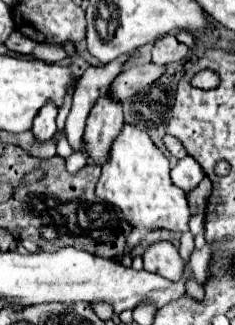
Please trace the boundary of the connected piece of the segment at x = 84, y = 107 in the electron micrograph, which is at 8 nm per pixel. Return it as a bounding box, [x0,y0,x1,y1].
[65,54,127,150]

